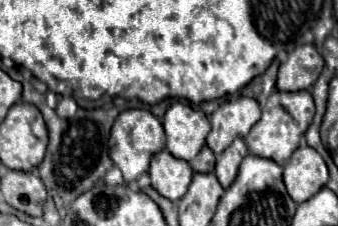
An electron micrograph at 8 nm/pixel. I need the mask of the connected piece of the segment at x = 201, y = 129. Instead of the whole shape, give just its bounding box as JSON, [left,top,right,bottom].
[163,102,211,160]

